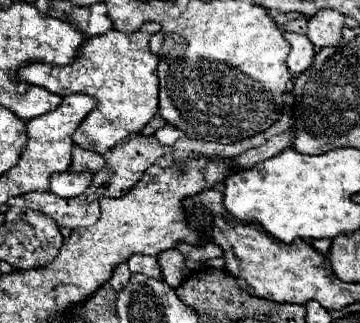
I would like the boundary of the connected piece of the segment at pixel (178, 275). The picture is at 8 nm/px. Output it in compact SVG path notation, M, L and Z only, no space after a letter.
M163 250L159 254L159 268L161 268L161 274L163 274L163 280L171 286L171 288L177 288L187 272L185 272L185 258L177 252L177 250Z

